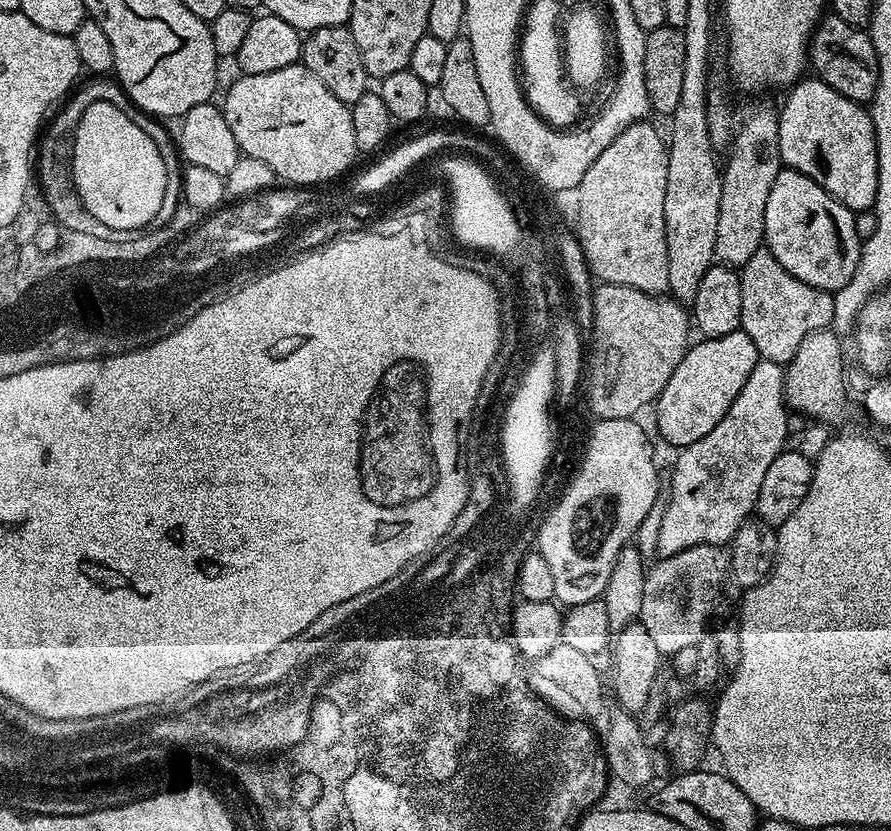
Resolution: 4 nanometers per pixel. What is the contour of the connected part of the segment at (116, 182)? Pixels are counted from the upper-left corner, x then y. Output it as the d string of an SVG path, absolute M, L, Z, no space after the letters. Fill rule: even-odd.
M110 102L86 106L70 137L71 144L70 180L75 195L98 223L133 227L155 221L166 189L166 169L150 136L130 122L125 109L110 106Z

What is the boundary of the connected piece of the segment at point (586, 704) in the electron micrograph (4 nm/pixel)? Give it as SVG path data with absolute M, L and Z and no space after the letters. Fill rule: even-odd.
M562 642L554 646L550 654L542 654L542 658L531 661L527 669L528 682L532 685L533 693L560 716L574 721L593 722L606 712L604 684L600 681L596 663L593 657L579 653Z

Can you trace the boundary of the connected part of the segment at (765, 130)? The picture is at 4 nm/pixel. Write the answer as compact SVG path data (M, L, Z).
M756 108L744 120L744 125L737 127L730 145L728 165L722 168L722 202L718 206L718 242L716 243L716 260L729 266L743 266L746 261L764 244L764 223L766 222L766 198L770 198L770 186L778 178L782 161L778 130L780 117L777 109Z

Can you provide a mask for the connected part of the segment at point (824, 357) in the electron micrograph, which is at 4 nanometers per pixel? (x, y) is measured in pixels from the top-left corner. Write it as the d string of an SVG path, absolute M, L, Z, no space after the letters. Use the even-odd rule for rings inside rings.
M828 328L807 336L802 346L798 346L798 354L794 354L794 358L786 365L784 377L784 399L787 407L793 413L801 412L802 415L809 416L809 421L827 426L832 426L835 420L842 419L848 408L848 384L844 381L844 348L839 339L841 340L841 337Z

